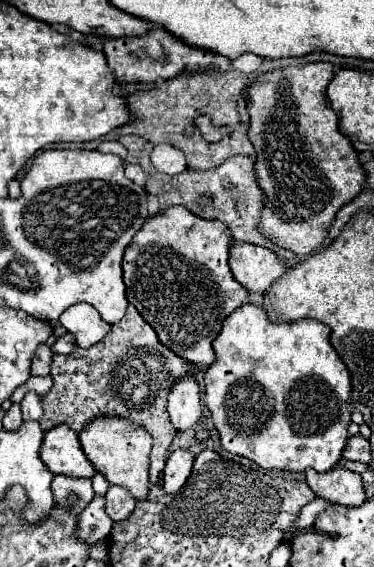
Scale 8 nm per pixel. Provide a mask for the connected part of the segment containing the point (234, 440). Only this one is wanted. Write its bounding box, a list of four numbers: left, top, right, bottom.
[205,304,351,472]

